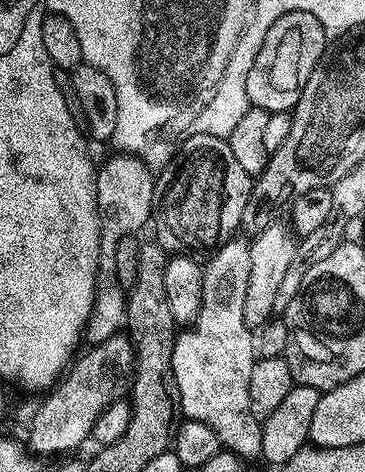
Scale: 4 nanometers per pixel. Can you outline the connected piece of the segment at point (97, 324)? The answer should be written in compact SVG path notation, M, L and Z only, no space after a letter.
M113 153L97 172L97 220L101 230L99 241L100 261L97 266L95 297L92 313L86 323L85 337L90 344L101 343L120 332L125 323L127 291L119 283L115 267L115 253L119 241L128 235L136 236L140 227L150 222L153 214L154 174L141 160L124 153Z

